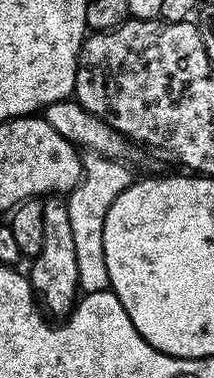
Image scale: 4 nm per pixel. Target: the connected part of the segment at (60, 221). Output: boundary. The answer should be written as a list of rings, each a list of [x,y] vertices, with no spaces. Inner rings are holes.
[[[48,196],[43,199],[42,208],[42,252],[31,259],[32,271],[27,271],[28,283],[36,293],[36,301],[41,310],[56,320],[63,320],[72,313],[73,306],[81,293],[78,280],[78,260],[74,253],[74,235],[70,229],[70,212],[67,201],[60,196]]]

